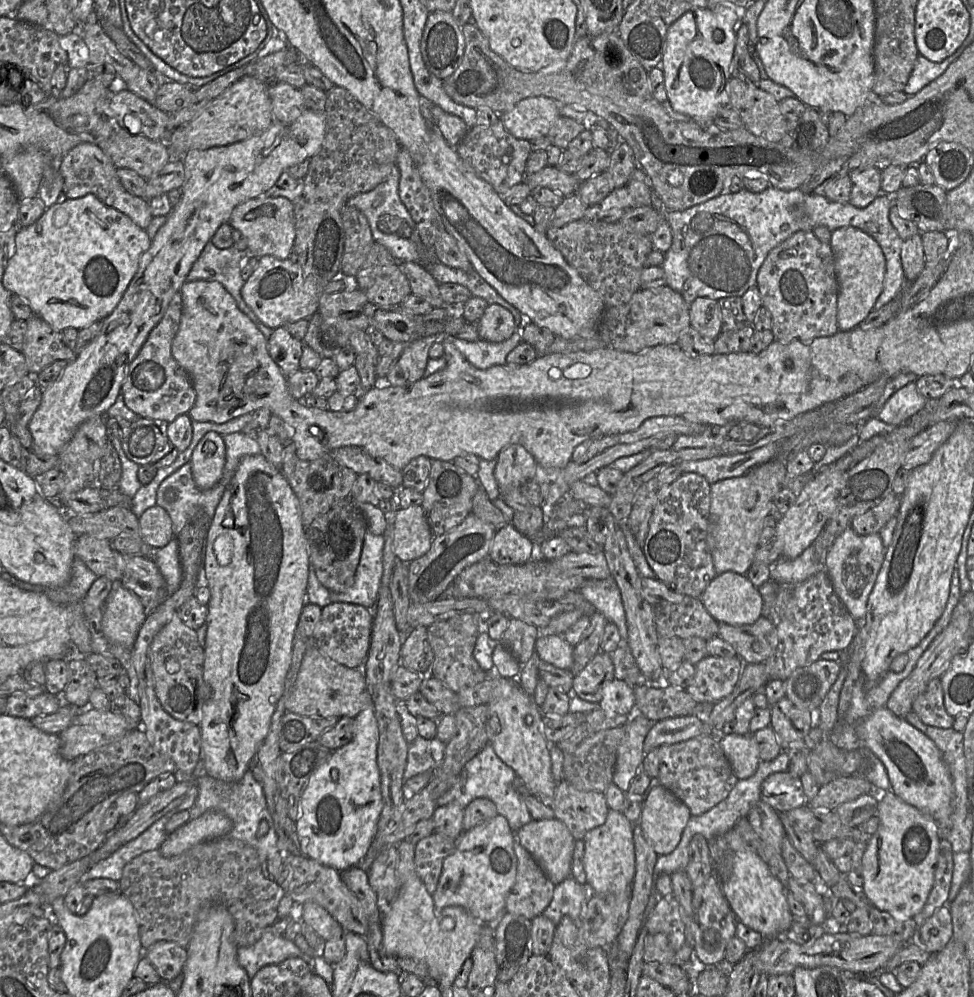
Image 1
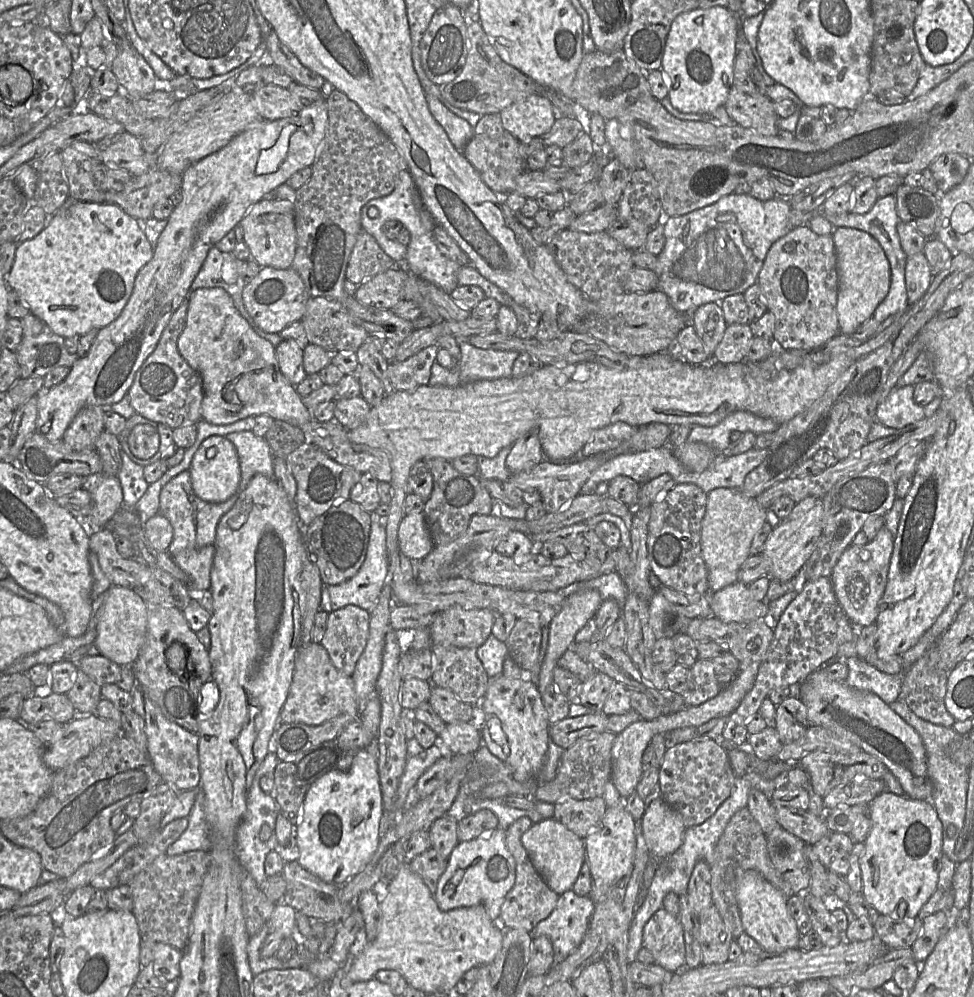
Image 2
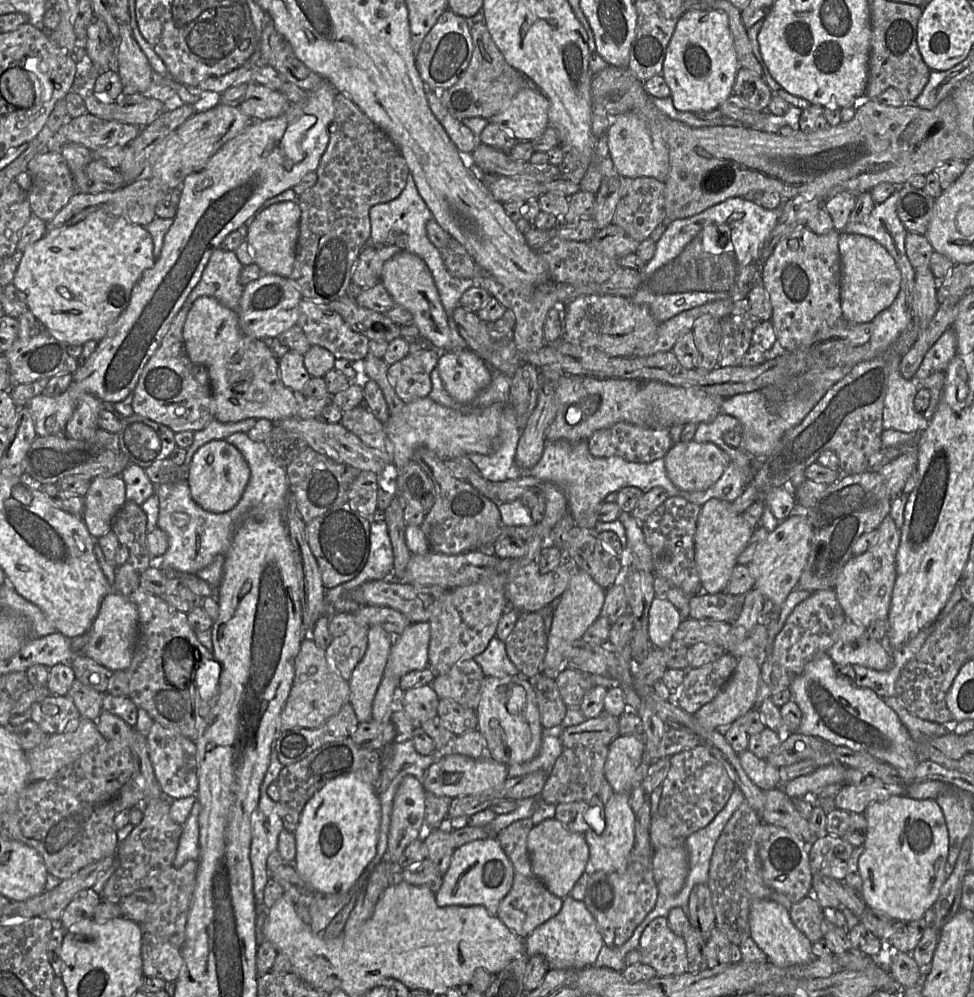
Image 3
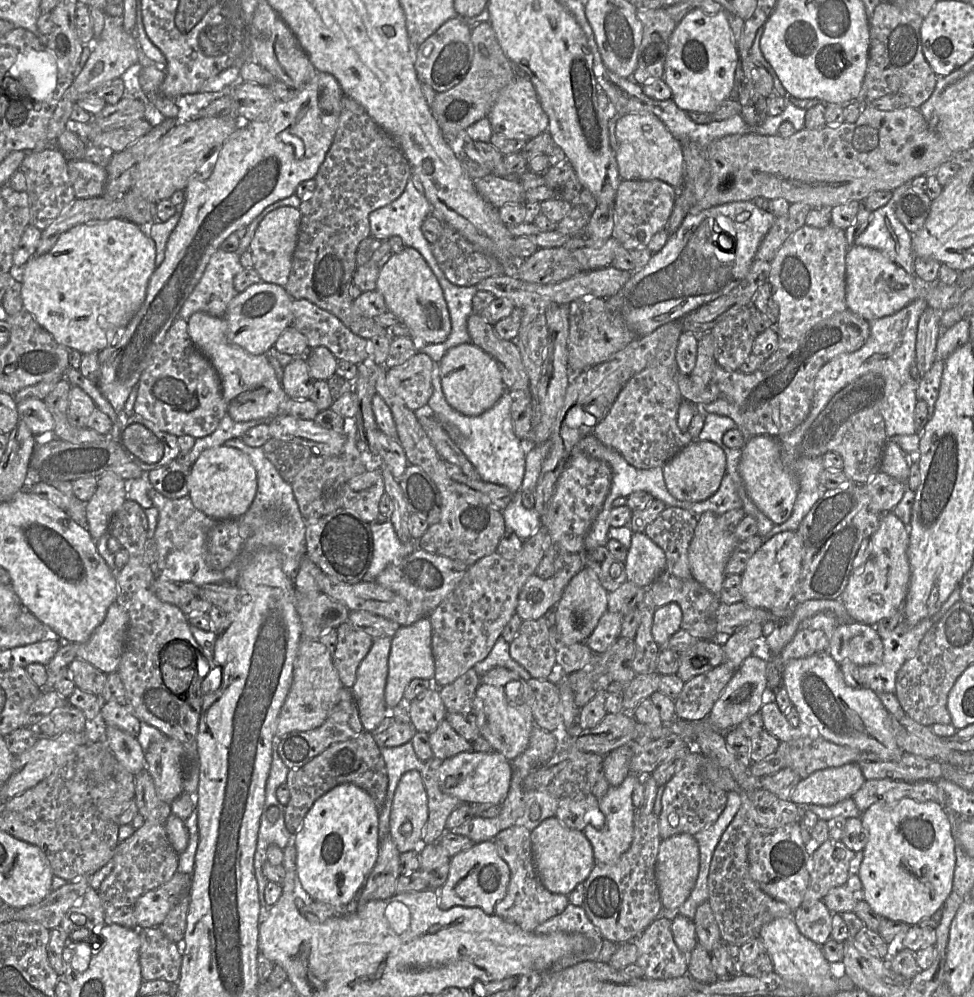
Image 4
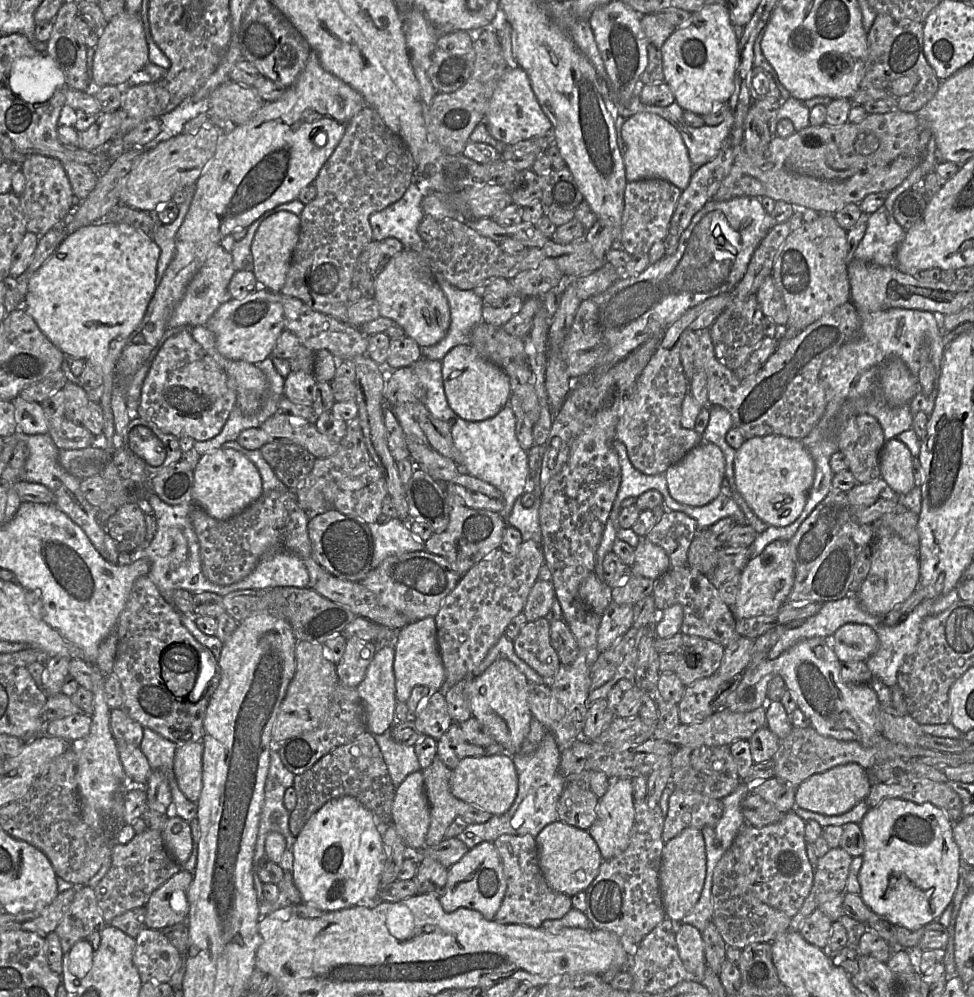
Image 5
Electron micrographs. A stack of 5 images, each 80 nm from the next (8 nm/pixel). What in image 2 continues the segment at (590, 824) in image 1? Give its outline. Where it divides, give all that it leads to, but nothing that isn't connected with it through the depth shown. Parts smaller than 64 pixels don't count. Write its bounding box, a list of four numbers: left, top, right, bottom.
[553,796,607,838]

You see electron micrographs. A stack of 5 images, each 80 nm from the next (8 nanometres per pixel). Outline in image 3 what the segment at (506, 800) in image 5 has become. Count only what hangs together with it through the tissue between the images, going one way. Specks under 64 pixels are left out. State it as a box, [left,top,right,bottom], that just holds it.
[423,754,508,798]

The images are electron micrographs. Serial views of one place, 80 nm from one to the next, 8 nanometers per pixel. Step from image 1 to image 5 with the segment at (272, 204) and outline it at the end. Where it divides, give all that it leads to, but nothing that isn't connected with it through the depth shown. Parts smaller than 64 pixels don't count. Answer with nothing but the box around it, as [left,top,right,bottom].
[251,211,300,293]

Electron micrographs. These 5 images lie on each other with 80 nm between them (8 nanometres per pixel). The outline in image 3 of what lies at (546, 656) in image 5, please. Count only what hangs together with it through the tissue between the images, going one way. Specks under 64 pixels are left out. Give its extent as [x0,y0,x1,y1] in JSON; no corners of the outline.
[505,612,548,678]

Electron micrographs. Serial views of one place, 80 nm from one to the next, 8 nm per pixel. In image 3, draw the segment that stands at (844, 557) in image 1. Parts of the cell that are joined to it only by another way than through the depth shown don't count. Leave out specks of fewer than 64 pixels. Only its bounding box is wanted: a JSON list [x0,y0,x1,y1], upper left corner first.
[834,515,900,627]

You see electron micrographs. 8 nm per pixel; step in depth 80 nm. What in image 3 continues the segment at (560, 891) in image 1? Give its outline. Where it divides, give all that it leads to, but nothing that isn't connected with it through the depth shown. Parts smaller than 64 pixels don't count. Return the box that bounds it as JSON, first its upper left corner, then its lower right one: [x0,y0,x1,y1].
[524,895,604,970]

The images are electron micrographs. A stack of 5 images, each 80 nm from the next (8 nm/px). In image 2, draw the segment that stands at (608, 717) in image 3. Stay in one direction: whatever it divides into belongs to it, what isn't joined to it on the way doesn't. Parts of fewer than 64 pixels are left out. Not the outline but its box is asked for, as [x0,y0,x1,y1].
[548,712,608,749]

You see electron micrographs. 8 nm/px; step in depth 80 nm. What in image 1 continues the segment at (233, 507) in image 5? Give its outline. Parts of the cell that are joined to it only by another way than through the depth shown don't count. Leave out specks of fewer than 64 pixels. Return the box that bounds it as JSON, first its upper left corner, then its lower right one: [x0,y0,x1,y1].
[191,431,226,490]

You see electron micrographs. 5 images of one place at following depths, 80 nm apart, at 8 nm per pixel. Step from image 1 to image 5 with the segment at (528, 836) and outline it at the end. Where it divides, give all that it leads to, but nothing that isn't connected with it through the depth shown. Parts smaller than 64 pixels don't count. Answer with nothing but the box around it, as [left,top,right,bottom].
[535,820,604,897]

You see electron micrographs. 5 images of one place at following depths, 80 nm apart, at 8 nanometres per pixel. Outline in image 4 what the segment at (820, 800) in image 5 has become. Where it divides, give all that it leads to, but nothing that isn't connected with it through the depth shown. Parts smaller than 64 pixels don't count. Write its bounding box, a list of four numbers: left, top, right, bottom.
[790,763,865,806]

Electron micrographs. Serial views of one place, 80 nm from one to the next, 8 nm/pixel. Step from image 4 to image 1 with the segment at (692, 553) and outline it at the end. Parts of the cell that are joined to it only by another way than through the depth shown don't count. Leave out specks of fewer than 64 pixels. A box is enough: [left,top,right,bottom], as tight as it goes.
[707,458,785,575]

